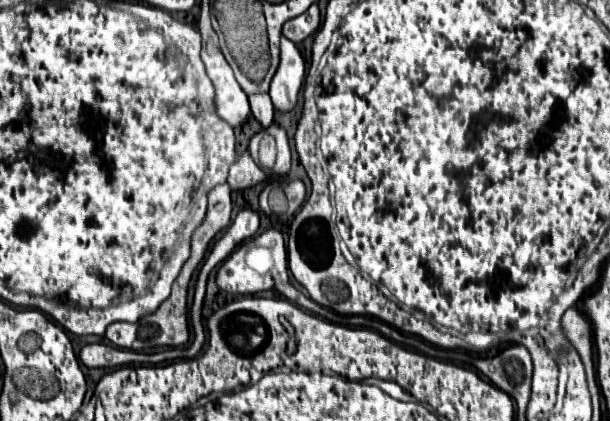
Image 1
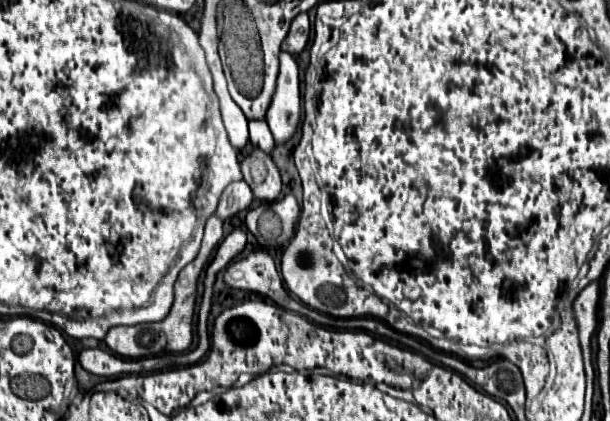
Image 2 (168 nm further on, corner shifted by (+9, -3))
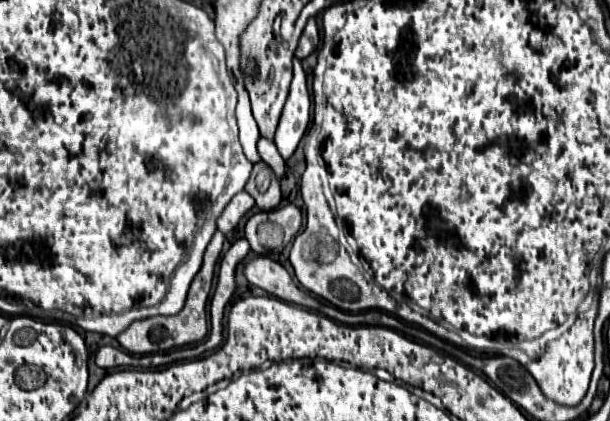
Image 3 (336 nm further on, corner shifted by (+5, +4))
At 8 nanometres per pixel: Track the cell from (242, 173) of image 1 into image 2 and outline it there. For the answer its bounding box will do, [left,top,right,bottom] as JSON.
[215,182,253,220]

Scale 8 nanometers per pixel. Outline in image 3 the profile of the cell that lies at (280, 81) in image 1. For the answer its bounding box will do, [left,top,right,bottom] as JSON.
[275,57,311,159]

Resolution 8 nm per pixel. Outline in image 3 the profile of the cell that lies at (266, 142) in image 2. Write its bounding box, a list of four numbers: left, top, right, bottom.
[257,137,285,177]

